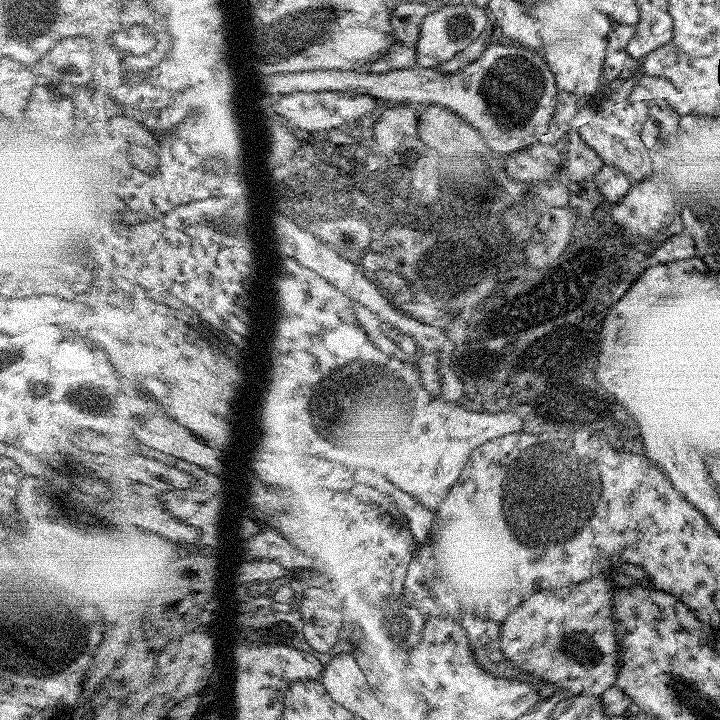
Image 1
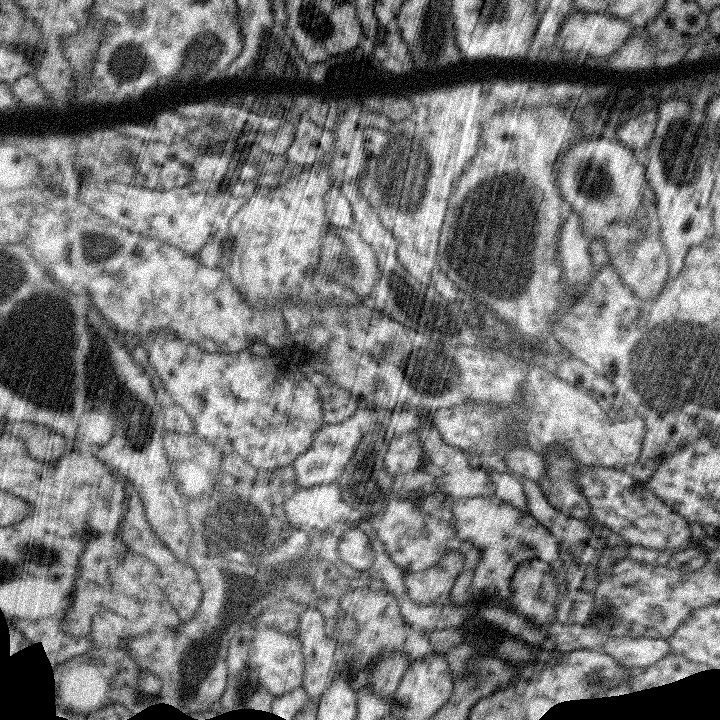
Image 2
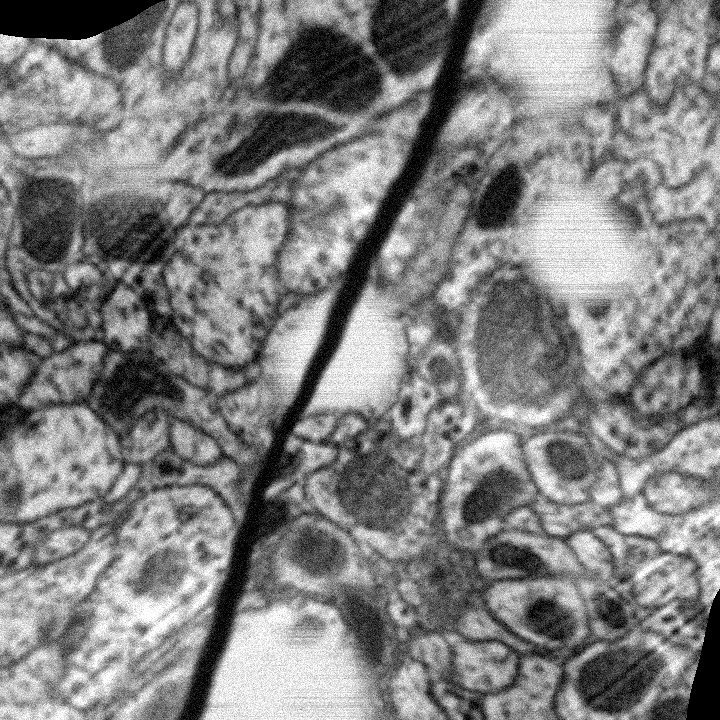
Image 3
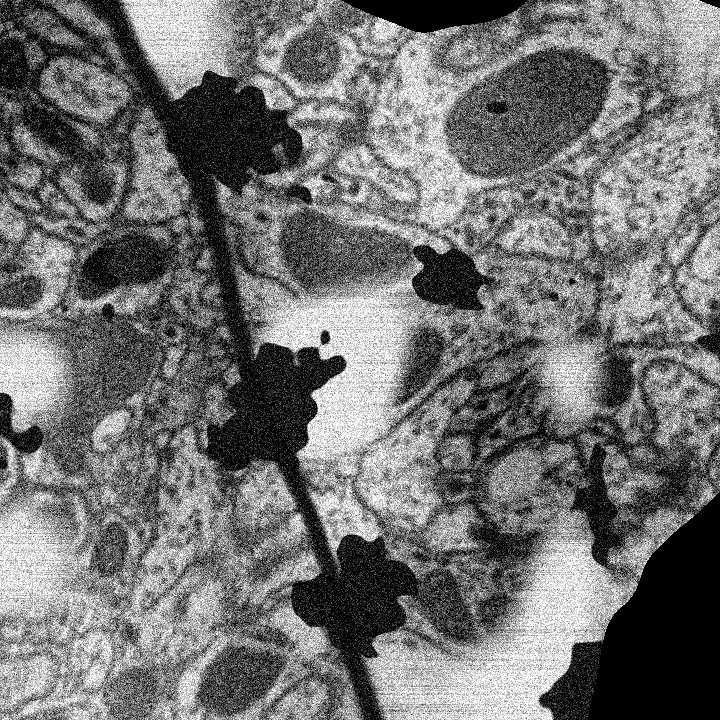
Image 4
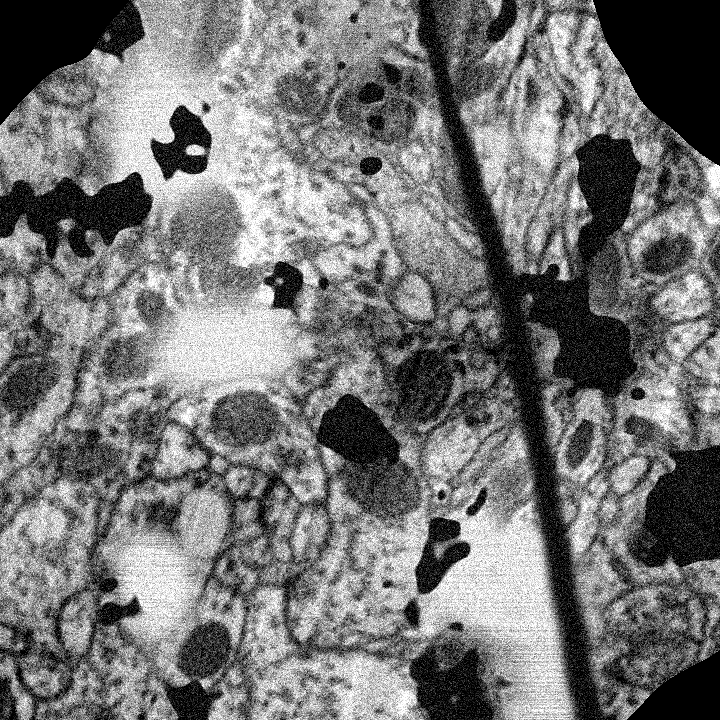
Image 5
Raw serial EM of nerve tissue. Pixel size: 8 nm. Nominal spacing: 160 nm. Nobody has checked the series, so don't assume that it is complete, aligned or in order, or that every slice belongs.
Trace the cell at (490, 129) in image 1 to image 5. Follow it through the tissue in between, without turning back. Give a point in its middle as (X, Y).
(686, 298)

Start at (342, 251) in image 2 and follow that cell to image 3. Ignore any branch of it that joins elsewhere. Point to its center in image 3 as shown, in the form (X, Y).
(318, 428)

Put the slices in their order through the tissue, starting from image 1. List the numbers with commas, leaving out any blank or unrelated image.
1, 3, 2, 4, 5

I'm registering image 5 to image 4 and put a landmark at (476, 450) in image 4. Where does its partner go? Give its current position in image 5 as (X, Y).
(250, 500)

